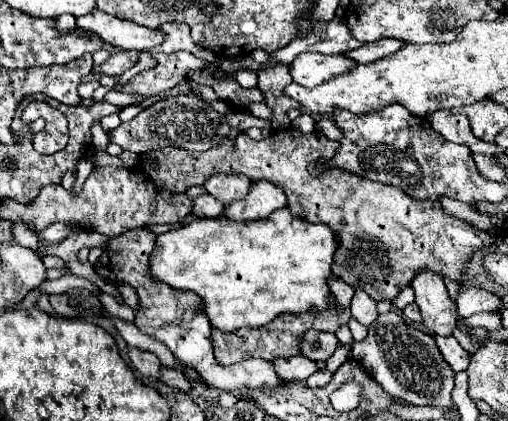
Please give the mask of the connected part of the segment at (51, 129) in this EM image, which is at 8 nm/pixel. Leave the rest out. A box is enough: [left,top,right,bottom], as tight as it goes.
[23,100,69,154]

